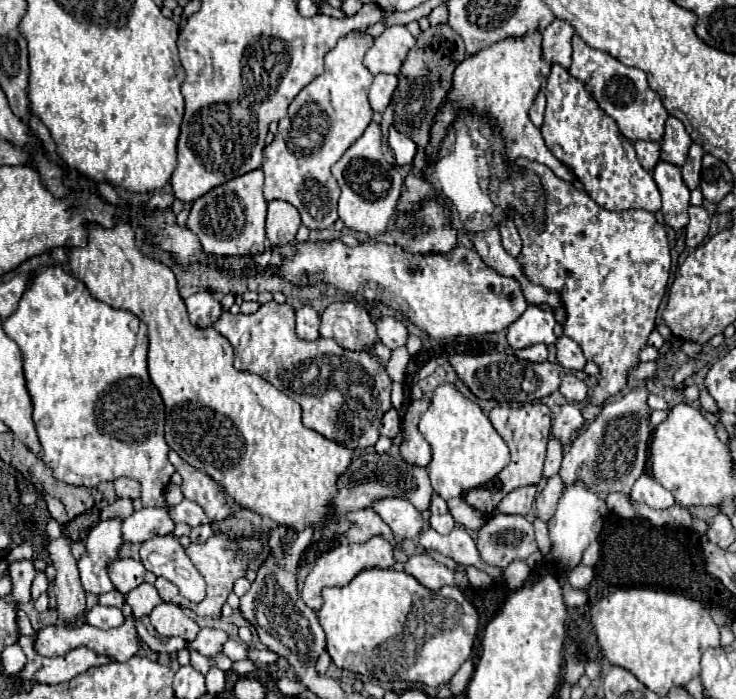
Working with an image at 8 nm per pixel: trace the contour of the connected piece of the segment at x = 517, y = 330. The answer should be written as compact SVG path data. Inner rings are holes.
M528 305L524 315L508 327L508 343L512 349L524 349L536 343L554 343L554 313L550 309L540 309L536 305Z

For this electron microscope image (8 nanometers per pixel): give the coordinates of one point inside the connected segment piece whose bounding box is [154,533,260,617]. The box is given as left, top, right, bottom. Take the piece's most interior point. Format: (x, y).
(219, 565)

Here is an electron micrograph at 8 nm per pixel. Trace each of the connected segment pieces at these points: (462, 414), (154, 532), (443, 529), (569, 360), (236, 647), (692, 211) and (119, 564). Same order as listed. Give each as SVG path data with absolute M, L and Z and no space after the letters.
M454 385L436 387L430 409L422 415L418 427L432 447L432 461L428 465L430 483L442 499L464 497L470 489L492 481L510 463L510 451L490 419L476 403L460 395Z
M144 507L124 519L122 533L126 543L144 543L150 537L172 535L174 527L168 507Z
M450 513L446 515L432 515L430 517L430 527L436 529L438 533L450 533L454 529L454 519Z
M566 335L558 337L556 341L556 357L558 357L558 363L570 371L580 371L586 365L586 357L582 355L580 345Z
M228 641L228 645L224 645L222 653L228 655L232 661L242 661L242 659L248 659L248 645L238 643L238 641Z
M690 207L688 215L690 215L690 221L686 225L686 245L698 247L708 237L710 213L704 207Z
M120 559L110 569L110 579L114 583L114 589L122 595L128 595L132 589L136 589L144 581L144 565L134 559Z

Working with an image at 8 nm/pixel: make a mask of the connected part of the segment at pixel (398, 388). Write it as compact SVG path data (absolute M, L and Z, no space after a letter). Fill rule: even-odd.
M392 382L391 389L391 403L396 407L396 409L400 409L404 402L404 386L402 383Z

